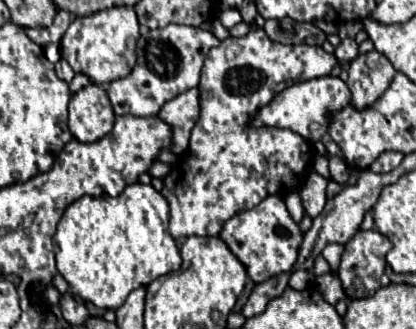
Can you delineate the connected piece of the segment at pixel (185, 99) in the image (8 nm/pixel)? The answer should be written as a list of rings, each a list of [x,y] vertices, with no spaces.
[[[198,89],[180,93],[176,99],[162,105],[158,117],[172,127],[172,145],[174,155],[182,155],[188,149],[188,135],[200,117],[200,93]]]

